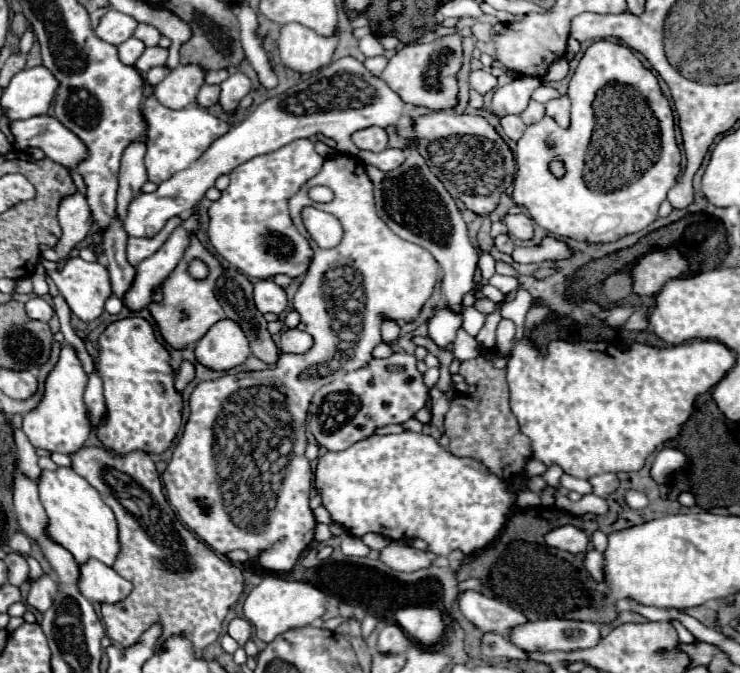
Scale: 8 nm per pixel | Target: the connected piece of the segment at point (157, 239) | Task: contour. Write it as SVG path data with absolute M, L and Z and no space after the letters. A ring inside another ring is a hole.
M173 217L173 219L169 219L167 225L165 225L155 237L151 237L151 239L147 239L147 237L143 237L143 239L129 237L129 245L127 245L127 261L129 261L133 267L137 267L143 259L147 259L147 257L151 257L153 253L157 253L159 247L167 241L167 237L169 237L181 223L183 223L181 217Z

